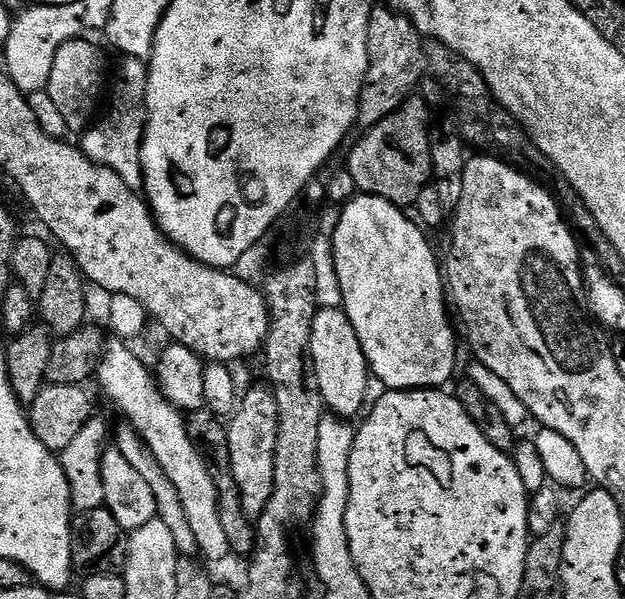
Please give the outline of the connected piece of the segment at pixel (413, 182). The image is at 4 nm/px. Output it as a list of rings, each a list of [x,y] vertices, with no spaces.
[[[412,96],[399,105],[385,120],[366,131],[367,134],[351,150],[351,159],[345,162],[346,169],[350,170],[353,180],[357,180],[359,194],[372,194],[375,198],[389,200],[400,208],[414,207],[422,190],[432,181],[431,169],[431,110],[427,102],[420,96]]]

